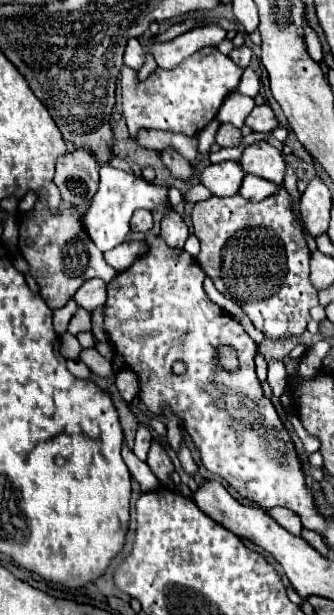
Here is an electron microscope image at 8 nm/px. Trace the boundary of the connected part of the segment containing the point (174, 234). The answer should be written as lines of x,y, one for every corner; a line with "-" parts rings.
170,213
162,219
162,231
160,237
166,241
168,247
174,249
182,249
186,239
188,239
188,227
182,221
182,217
178,213

